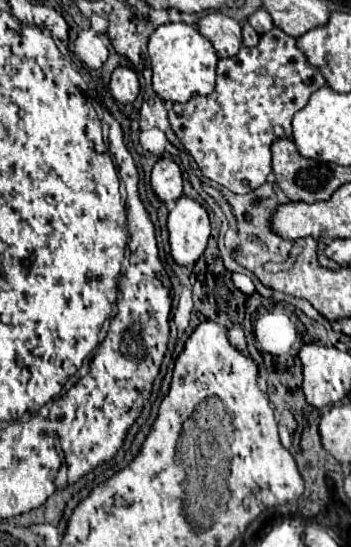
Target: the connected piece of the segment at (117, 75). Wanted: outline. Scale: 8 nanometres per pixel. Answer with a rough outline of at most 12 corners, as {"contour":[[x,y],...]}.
{"contour":[[130,67],[112,71],[112,97],[132,103],[140,91],[138,77]]}

